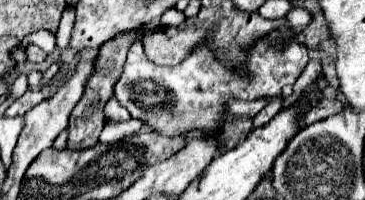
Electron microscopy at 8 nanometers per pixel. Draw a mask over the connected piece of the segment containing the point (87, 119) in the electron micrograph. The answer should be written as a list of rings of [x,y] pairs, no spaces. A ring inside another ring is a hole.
[[[145,29],[145,31],[129,31],[129,33],[121,33],[121,35],[113,37],[109,43],[105,43],[105,47],[101,47],[101,51],[99,51],[99,55],[97,55],[97,71],[95,71],[95,73],[91,75],[91,79],[87,81],[85,95],[81,97],[81,101],[75,105],[75,109],[73,109],[73,113],[71,113],[69,127],[67,127],[69,137],[67,137],[67,147],[65,147],[65,149],[69,149],[69,151],[89,149],[89,147],[95,147],[95,145],[99,143],[99,133],[103,131],[103,125],[105,125],[103,107],[105,107],[107,99],[113,95],[113,87],[115,87],[115,83],[117,83],[117,79],[119,79],[119,75],[121,75],[121,67],[123,67],[123,63],[125,63],[125,55],[127,55],[127,51],[129,51],[129,43],[133,43],[133,39],[141,39],[147,31],[149,31],[149,29]]]

